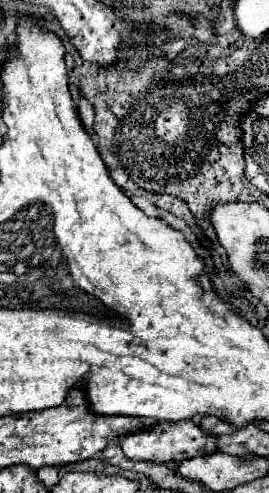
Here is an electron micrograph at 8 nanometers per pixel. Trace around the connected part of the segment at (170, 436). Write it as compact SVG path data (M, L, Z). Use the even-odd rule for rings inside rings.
M177 421L177 423L157 423L151 425L139 433L131 433L123 437L121 449L129 459L135 461L157 461L157 463L171 463L171 461L183 461L183 459L193 459L197 455L209 455L217 451L217 435L207 435L199 425L193 421Z

